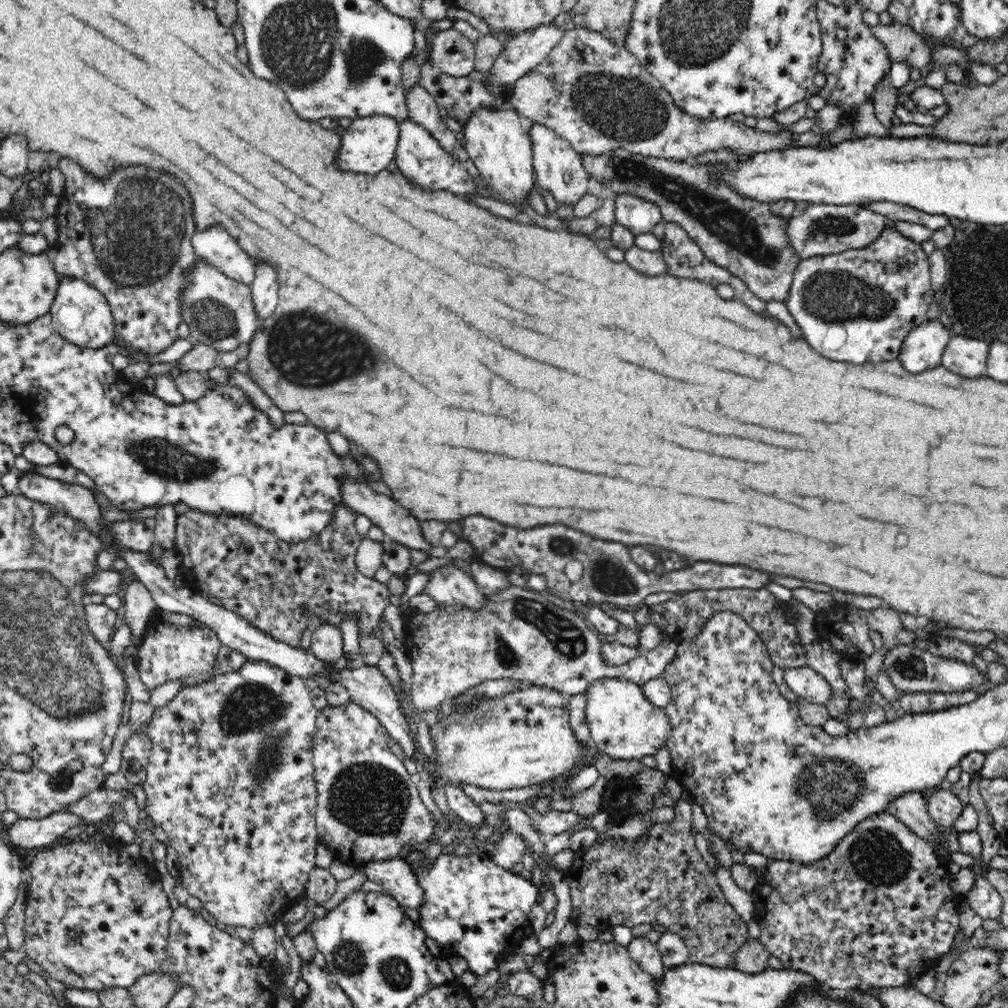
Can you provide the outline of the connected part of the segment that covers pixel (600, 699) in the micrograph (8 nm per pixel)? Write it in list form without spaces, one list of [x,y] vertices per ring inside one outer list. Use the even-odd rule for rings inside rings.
[[[604,678],[594,681],[586,693],[585,714],[590,729],[590,744],[596,752],[613,759],[638,761],[667,748],[671,731],[668,715],[645,697],[640,685],[626,679]]]

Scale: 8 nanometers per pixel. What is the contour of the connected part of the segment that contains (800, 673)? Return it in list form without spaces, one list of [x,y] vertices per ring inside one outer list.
[[[809,666],[784,669],[784,683],[800,699],[814,704],[824,705],[834,693],[830,683]]]

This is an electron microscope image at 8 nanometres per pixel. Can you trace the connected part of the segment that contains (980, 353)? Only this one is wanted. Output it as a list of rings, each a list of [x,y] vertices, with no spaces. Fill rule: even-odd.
[[[963,335],[952,336],[942,352],[940,364],[963,377],[982,377],[986,373],[986,354],[990,344]]]

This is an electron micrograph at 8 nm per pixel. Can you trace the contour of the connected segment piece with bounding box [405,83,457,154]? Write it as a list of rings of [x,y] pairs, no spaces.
[[[420,83],[412,86],[405,95],[407,119],[426,129],[446,152],[452,154],[457,142],[456,134],[442,121],[436,99]]]

